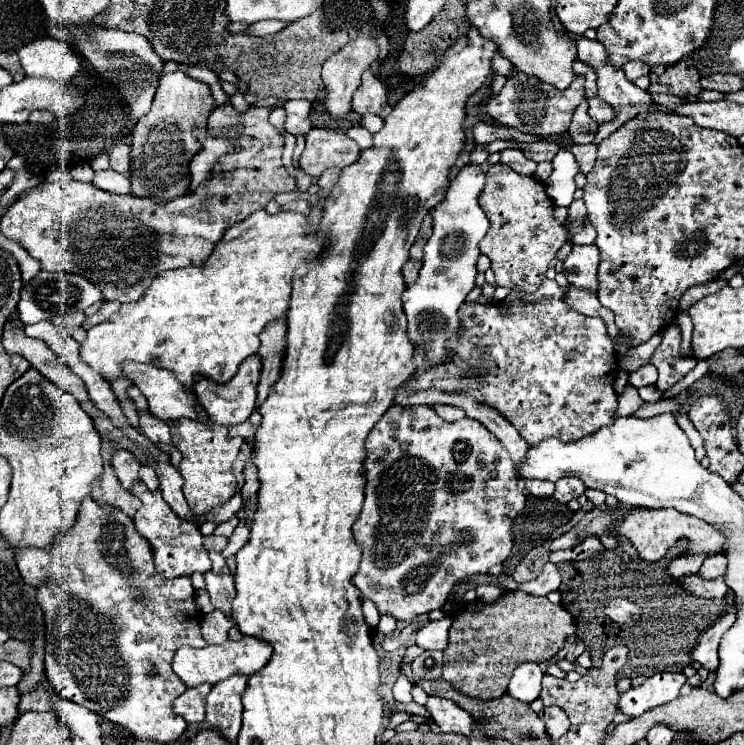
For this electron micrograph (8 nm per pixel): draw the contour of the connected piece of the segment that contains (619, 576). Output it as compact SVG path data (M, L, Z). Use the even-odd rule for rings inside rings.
M620 539L618 543L618 551L606 551L600 559L588 559L580 563L558 563L558 571L562 575L562 585L558 591L562 595L562 605L572 613L576 621L576 635L586 643L594 667L602 665L600 657L604 657L608 649L616 645L628 647L628 661L622 671L618 671L618 679L634 679L638 675L650 677L658 671L682 671L690 665L692 651L702 631L714 625L716 619L724 613L726 599L706 601L692 597L684 587L680 587L678 579L666 575L668 561L678 557L680 549L672 549L666 559L650 565L638 557L634 547L626 539ZM620 551L630 553L632 561L628 565L620 561ZM608 597L626 597L634 601L644 611L644 617L640 617L634 627L608 627L608 605L604 605Z

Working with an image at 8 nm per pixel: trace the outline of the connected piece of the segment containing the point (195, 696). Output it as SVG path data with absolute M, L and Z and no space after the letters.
M202 683L202 687L188 687L176 701L174 701L174 713L184 717L188 723L204 721L204 703L206 695L210 693L210 685Z

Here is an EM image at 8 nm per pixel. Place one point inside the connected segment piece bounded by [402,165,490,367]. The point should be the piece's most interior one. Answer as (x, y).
(447, 276)

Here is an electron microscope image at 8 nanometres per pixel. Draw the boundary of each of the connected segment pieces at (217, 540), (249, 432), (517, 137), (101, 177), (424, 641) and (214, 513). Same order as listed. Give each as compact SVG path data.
M206 535L204 537L204 547L208 551L222 551L226 547L228 537L216 537L216 535Z
M242 423L242 425L234 425L234 427L230 427L230 435L232 437L242 437L242 439L246 439L246 441L250 441L252 437L254 437L254 433L256 433L256 425L252 425L252 423Z
M484 121L476 123L472 127L472 137L478 145L484 145L484 143L490 143L490 141L496 141L496 139L514 139L514 141L538 141L538 137L532 137L532 135L524 135L516 129L506 129L502 125L488 125Z
M104 169L104 171L96 171L92 183L108 193L130 193L130 181L126 175L120 175L112 169Z
M450 617L426 623L424 627L420 627L416 631L416 645L426 649L426 651L432 651L432 649L444 651L446 645L448 645L448 629L450 629L450 625L452 625Z
M236 493L226 505L222 505L222 507L218 507L218 509L212 509L210 513L206 513L204 515L204 519L214 519L216 523L222 523L222 521L226 521L226 519L230 519L230 517L234 517L236 515L236 511L242 507L242 495L240 493Z

